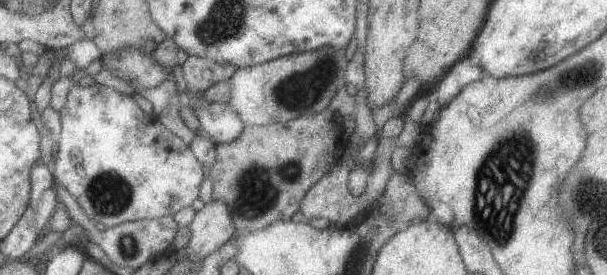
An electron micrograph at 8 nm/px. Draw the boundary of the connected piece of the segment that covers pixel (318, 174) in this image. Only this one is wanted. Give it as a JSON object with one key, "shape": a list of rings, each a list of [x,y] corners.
{"shape":[[[331,108],[313,117],[272,125],[248,125],[244,134],[231,143],[219,143],[219,160],[210,177],[214,182],[214,200],[231,206],[235,223],[240,231],[259,231],[278,221],[291,221],[300,210],[307,194],[336,166],[344,162],[353,146],[344,117]]]}

